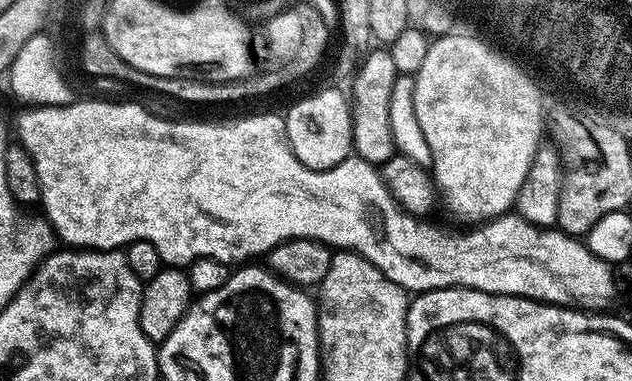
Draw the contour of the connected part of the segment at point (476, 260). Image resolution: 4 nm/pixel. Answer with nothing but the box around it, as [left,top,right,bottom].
[16,97,616,313]

